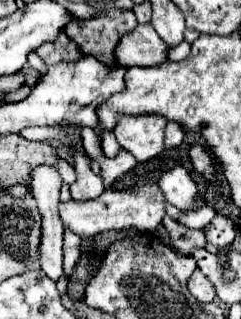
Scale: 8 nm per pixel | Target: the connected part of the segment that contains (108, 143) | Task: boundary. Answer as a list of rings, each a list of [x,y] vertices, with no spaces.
[[[108,133],[108,135],[104,137],[102,149],[104,149],[104,155],[106,155],[106,157],[116,157],[116,155],[120,153],[120,145],[118,145],[118,141],[116,141],[116,137],[114,137],[112,133]]]

